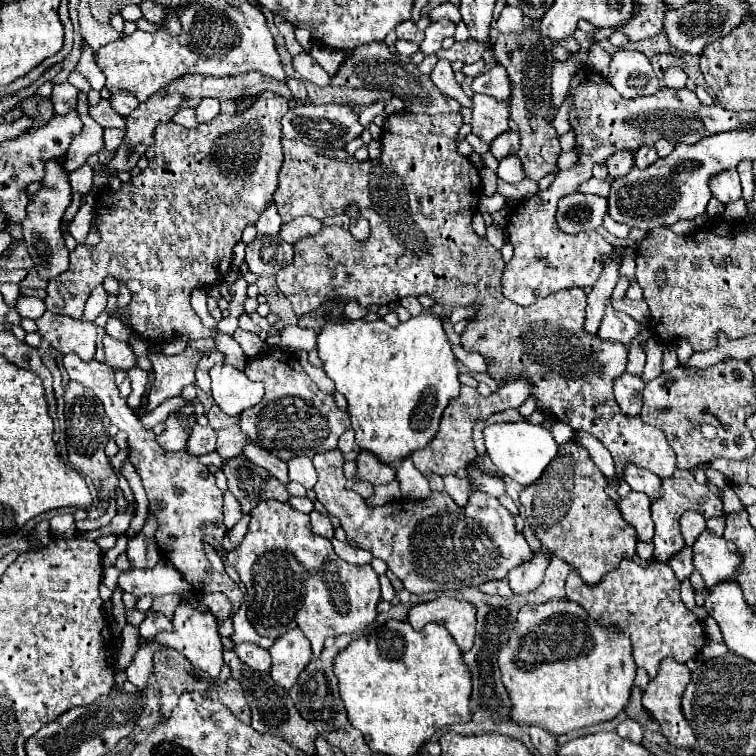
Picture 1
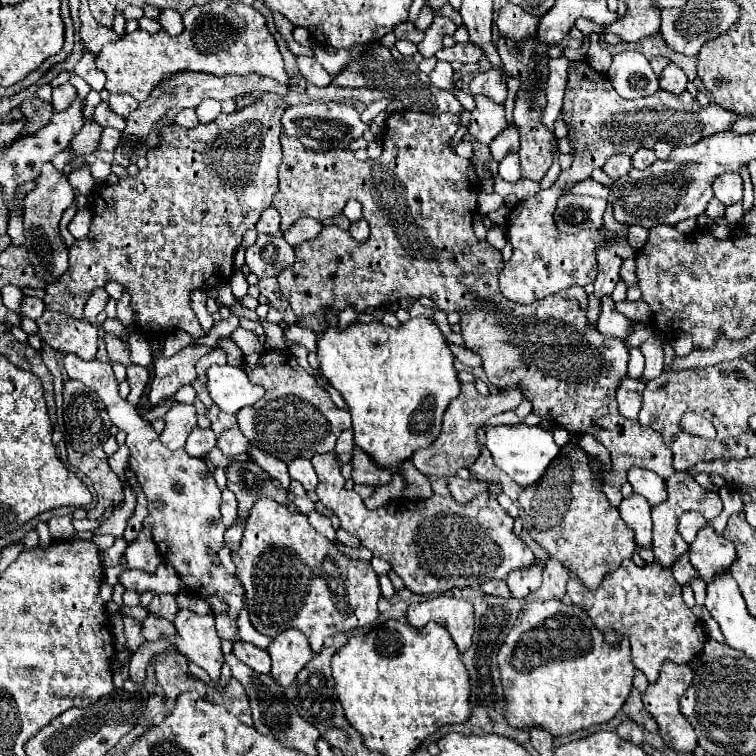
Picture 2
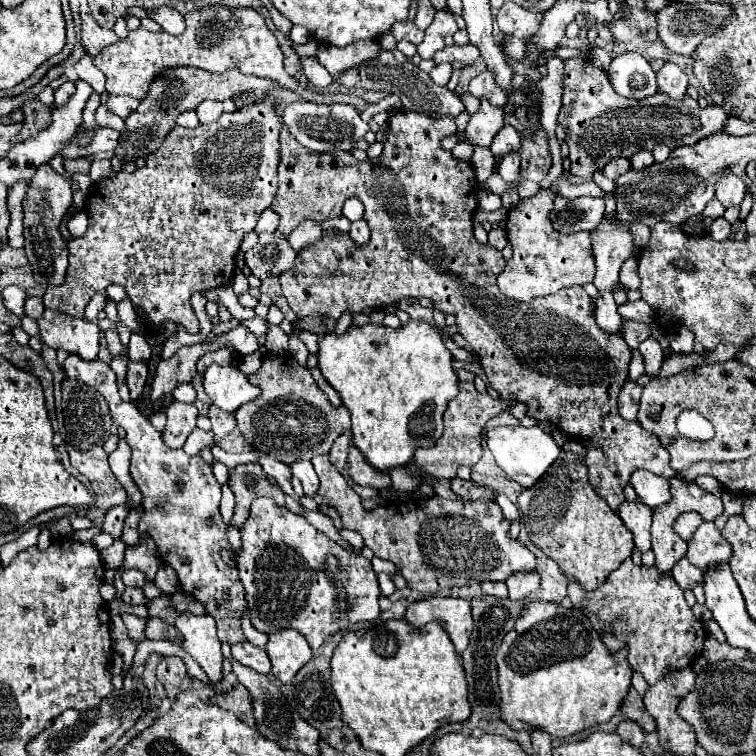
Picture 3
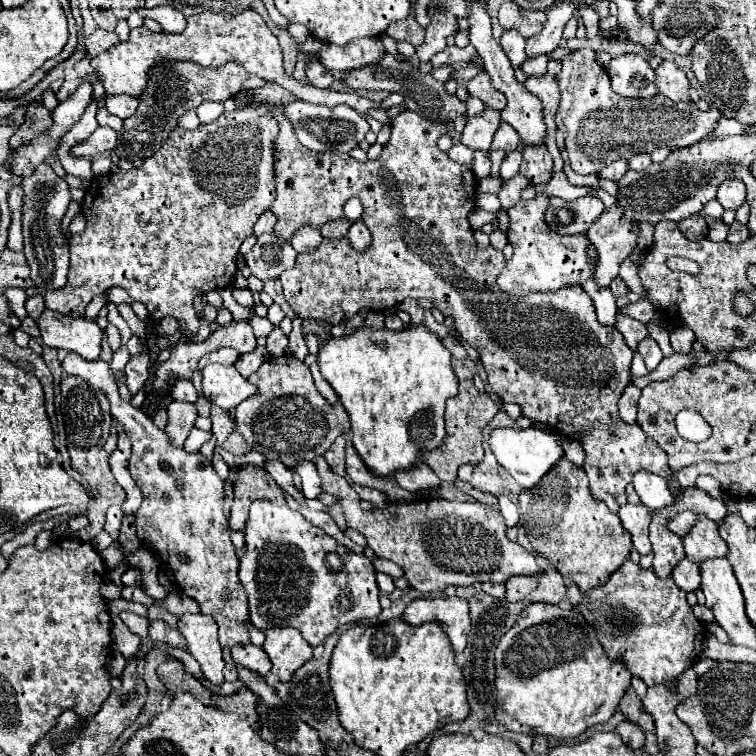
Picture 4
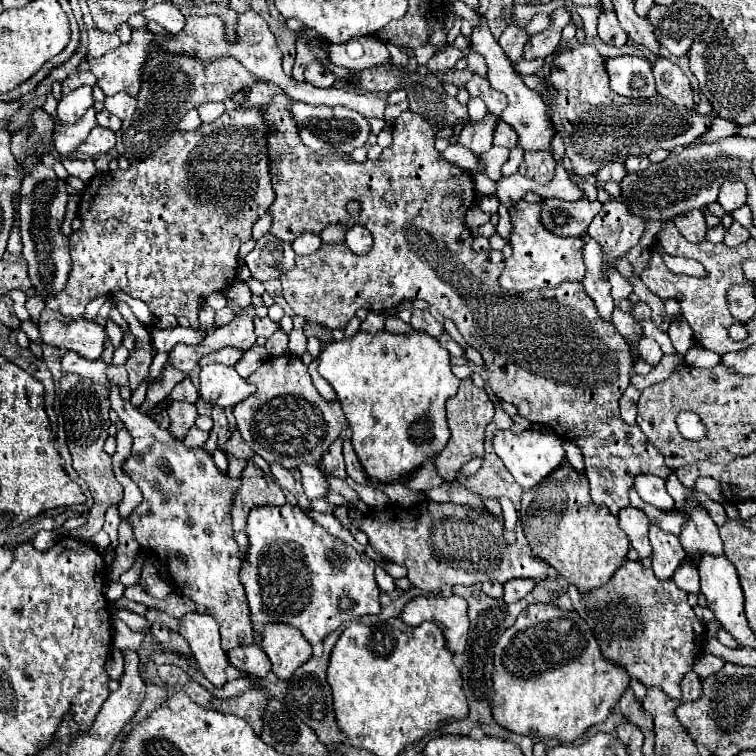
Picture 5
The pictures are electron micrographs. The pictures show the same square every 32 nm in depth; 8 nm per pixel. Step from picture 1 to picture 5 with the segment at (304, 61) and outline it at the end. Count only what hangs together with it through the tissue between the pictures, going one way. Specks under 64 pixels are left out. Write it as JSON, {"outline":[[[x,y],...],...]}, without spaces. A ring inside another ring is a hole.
{"outline":[[[310,64],[304,72],[304,80],[318,88],[330,88],[336,82],[336,76],[332,76],[332,72],[328,72],[322,64]]]}

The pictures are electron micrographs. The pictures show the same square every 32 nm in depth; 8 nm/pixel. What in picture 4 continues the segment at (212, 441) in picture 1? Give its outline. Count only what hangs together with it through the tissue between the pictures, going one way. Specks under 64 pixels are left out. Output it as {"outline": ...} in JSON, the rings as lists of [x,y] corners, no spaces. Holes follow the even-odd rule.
{"outline":[[[192,428],[188,438],[186,438],[186,442],[184,442],[184,450],[186,452],[198,452],[202,448],[202,444],[206,440],[210,440],[210,436],[212,436],[212,432],[204,432],[200,428]]]}

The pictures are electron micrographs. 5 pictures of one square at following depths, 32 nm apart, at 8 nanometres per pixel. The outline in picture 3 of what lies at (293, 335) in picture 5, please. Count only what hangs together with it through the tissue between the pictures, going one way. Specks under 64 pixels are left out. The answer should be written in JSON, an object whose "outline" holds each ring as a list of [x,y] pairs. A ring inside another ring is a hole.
{"outline":[[[295,336],[289,337],[289,354],[296,358],[297,362],[302,366],[307,366],[305,355],[309,355],[307,347]]]}

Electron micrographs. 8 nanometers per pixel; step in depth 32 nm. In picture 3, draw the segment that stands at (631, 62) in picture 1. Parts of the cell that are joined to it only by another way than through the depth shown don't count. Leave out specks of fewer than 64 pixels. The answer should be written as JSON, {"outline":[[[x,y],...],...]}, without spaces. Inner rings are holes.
{"outline":[[[624,52],[610,62],[608,78],[612,88],[626,98],[646,98],[658,92],[656,74],[648,60],[636,52]]]}

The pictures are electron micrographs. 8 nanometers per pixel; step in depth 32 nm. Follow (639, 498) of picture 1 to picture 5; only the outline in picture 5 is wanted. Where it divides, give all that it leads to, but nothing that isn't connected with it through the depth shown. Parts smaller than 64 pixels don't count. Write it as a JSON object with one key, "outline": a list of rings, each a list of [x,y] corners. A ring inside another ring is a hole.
{"outline":[[[634,506],[622,508],[618,514],[618,526],[626,532],[630,546],[638,552],[640,558],[652,554],[652,546],[648,540],[648,518],[644,518],[644,512]]]}

